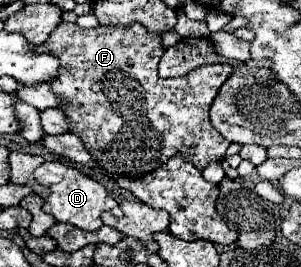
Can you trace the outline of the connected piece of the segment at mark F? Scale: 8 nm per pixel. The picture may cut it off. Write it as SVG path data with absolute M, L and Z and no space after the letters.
M61 23L49 39L39 45L41 51L51 51L61 59L59 77L51 81L51 89L61 99L61 109L71 121L71 133L81 137L87 151L91 151L93 159L99 161L101 169L119 177L143 177L163 163L167 163L175 153L187 155L199 170L211 161L221 161L229 147L229 141L219 135L209 123L209 107L225 83L225 79L233 73L229 63L207 63L183 77L177 79L161 79L157 75L157 63L161 59L163 39L157 33L145 31L141 23L133 27L109 27L99 25L93 29L81 29L77 23Z

